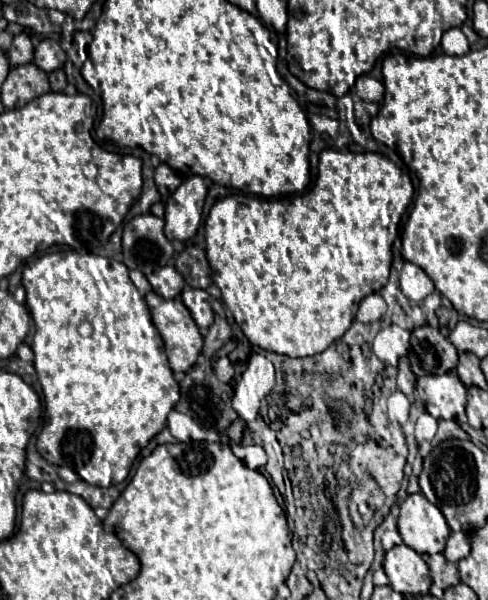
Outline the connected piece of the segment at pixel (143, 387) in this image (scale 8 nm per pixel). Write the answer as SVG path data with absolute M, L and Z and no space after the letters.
M75 250L53 252L27 262L23 286L35 322L31 348L45 404L37 450L49 464L69 466L93 486L117 486L129 476L137 454L165 428L167 414L180 400L179 384L169 368L149 308L129 280L125 264Z

